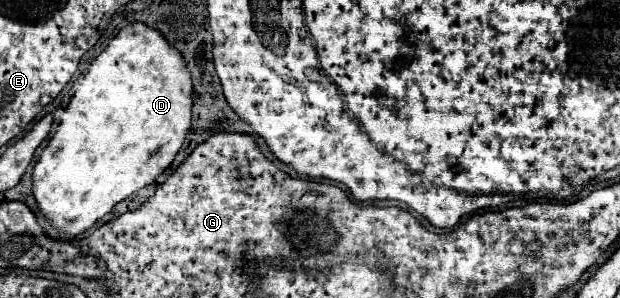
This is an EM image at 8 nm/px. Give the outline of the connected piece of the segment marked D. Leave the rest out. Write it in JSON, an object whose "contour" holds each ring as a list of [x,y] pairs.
{"contour":[[[133,22],[93,60],[69,100],[67,114],[33,170],[33,194],[43,214],[67,236],[79,236],[133,192],[153,184],[173,162],[191,128],[193,80],[185,56],[155,28]]]}

